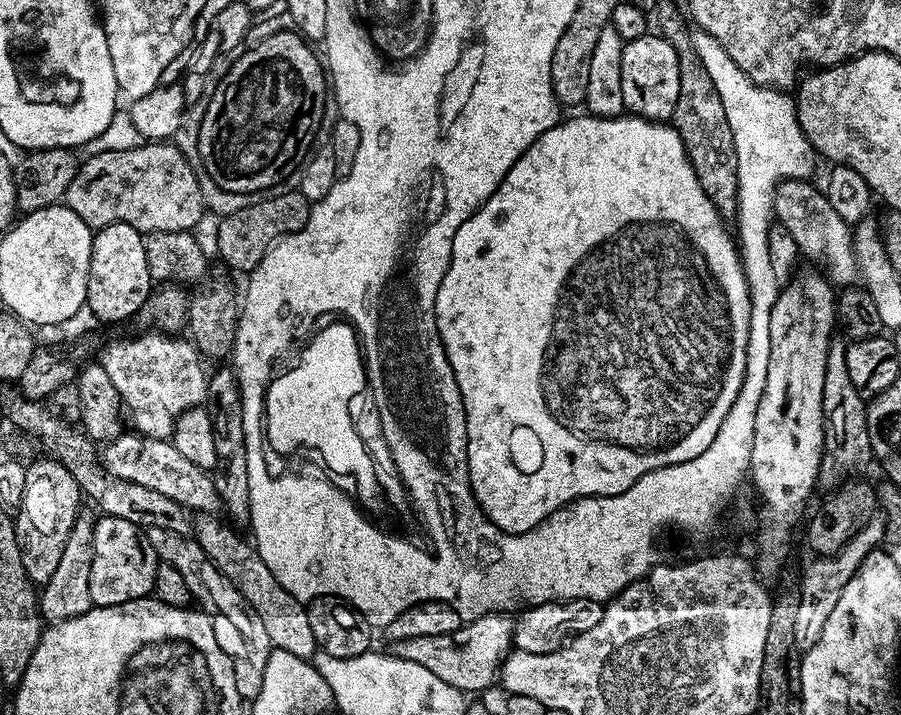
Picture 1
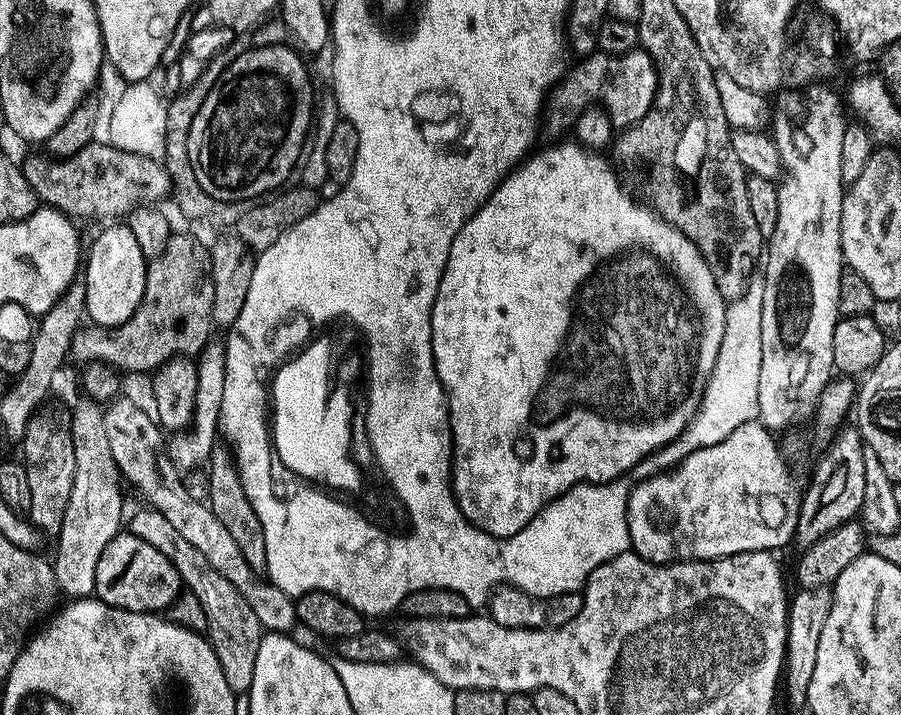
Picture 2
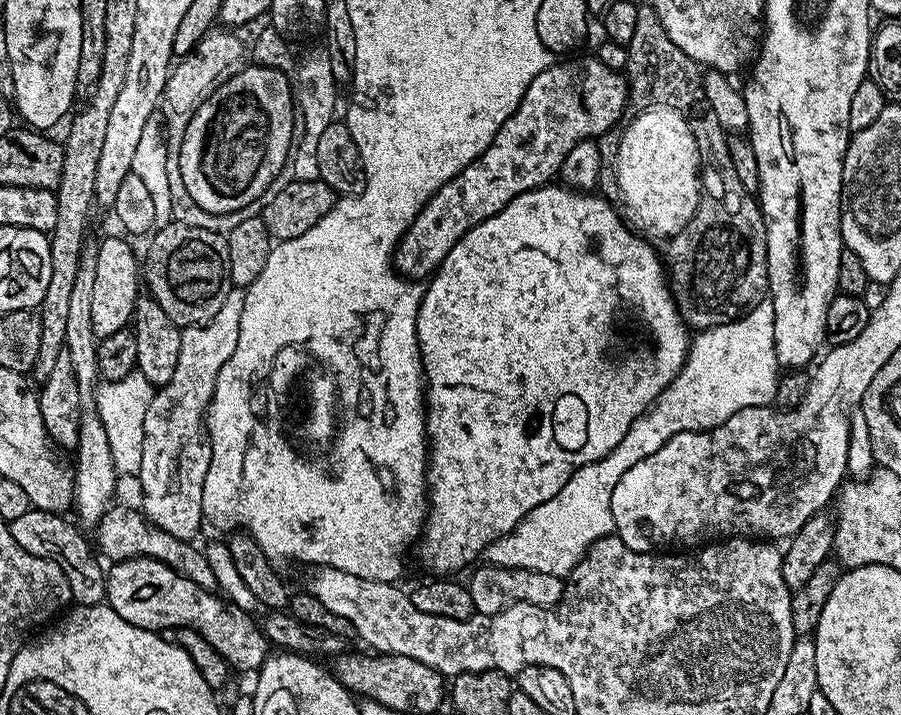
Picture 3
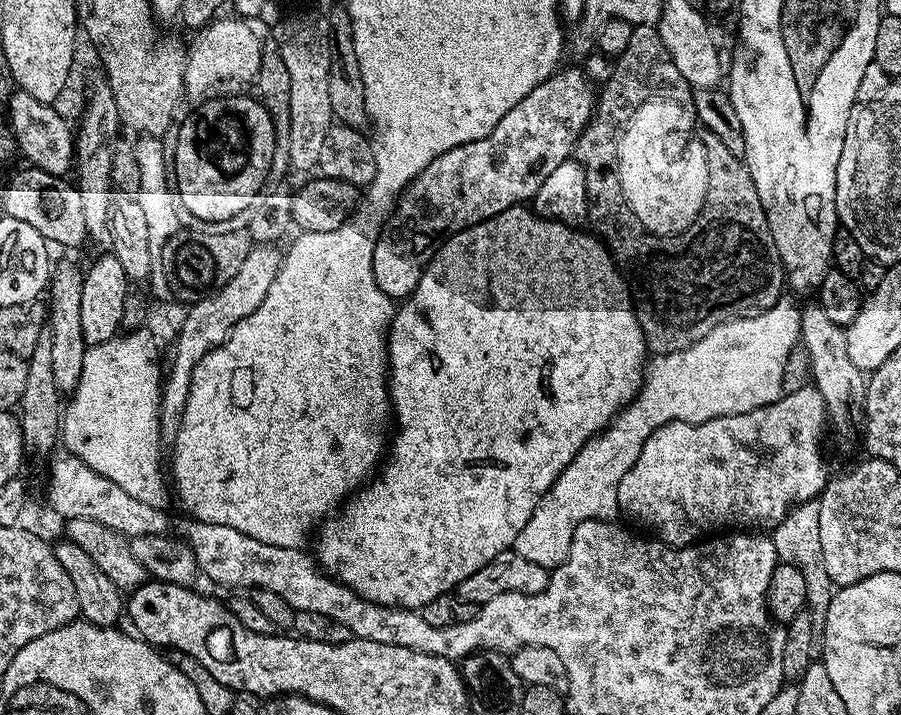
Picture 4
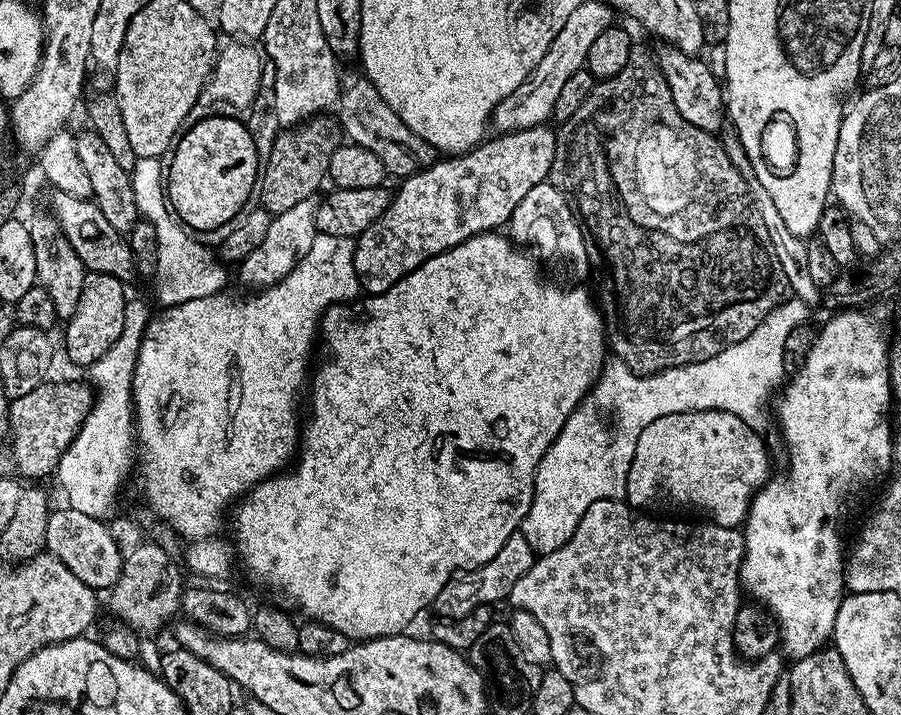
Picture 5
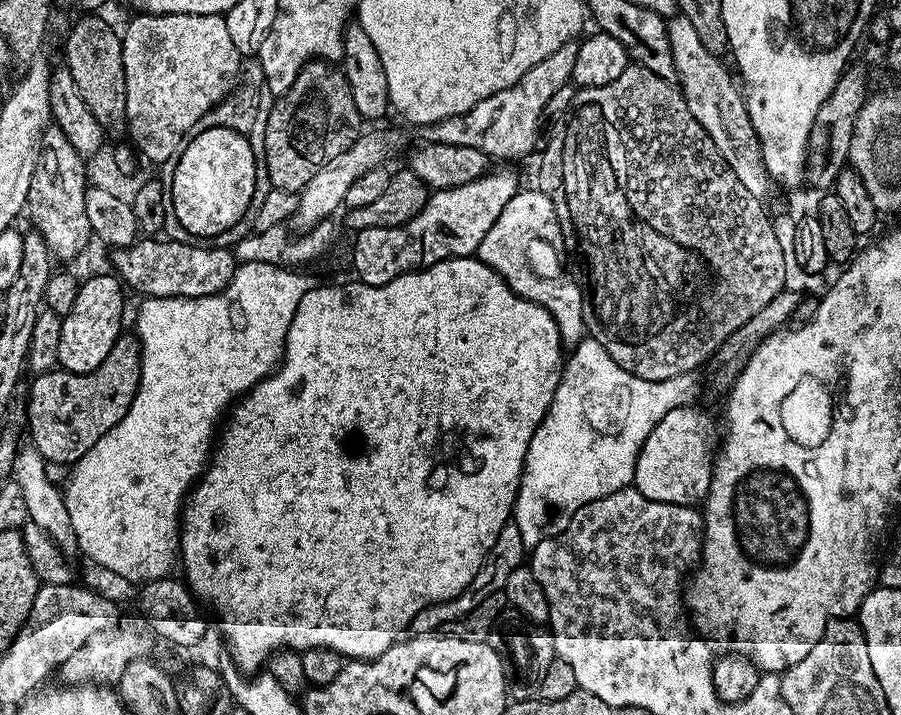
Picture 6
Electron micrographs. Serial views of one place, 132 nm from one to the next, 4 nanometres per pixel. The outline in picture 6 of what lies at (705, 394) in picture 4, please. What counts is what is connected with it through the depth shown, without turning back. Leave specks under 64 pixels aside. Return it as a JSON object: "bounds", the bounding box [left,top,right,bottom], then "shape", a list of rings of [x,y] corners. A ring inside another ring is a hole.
{"bounds":[514,338,696,550],"shape":[[[585,338],[567,357],[560,385],[526,450],[520,489],[516,495],[514,522],[522,534],[525,549],[531,550],[546,538],[556,536],[574,518],[582,506],[629,487],[636,479],[638,454],[650,438],[650,430],[675,408],[693,403],[696,396],[695,375],[675,376],[665,380],[643,380],[618,366],[597,340]]]}

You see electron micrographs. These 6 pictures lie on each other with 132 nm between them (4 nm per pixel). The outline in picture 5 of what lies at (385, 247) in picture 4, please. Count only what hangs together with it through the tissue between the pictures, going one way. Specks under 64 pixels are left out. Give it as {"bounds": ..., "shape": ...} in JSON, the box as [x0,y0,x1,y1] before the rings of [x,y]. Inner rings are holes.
{"bounds":[354,127,556,296],"shape":[[[551,127],[527,128],[521,132],[505,132],[493,135],[470,149],[469,152],[449,155],[437,159],[435,164],[422,168],[413,176],[399,181],[400,189],[395,189],[390,206],[378,222],[374,222],[361,236],[355,237],[354,270],[361,289],[367,295],[377,296],[390,290],[403,276],[410,274],[422,262],[464,244],[472,236],[481,232],[500,230],[507,225],[514,214],[518,202],[534,190],[534,186],[549,179],[548,171],[556,160],[556,136]]]}

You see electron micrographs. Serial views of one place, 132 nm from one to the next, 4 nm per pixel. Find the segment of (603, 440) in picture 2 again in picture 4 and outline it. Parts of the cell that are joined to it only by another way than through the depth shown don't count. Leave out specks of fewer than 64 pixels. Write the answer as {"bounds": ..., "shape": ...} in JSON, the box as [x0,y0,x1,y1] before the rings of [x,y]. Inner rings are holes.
{"bounds":[318,206,649,610],"shape":[[[517,206],[515,208],[508,208],[502,214],[490,218],[486,222],[462,230],[458,234],[450,237],[450,239],[438,249],[432,261],[426,266],[426,270],[422,274],[418,286],[414,286],[411,294],[393,311],[392,323],[390,325],[390,339],[388,342],[388,391],[390,393],[390,408],[394,413],[394,428],[396,424],[397,432],[396,437],[394,437],[393,440],[391,437],[390,440],[390,455],[383,461],[382,467],[379,469],[375,479],[365,483],[363,487],[339,509],[338,515],[335,518],[325,520],[318,532],[318,536],[320,535],[320,556],[318,555],[320,567],[324,569],[327,575],[339,580],[340,583],[345,584],[348,588],[354,589],[356,595],[366,598],[375,604],[384,604],[388,608],[410,608],[418,610],[422,606],[426,606],[426,602],[434,602],[434,598],[447,596],[453,590],[459,589],[463,580],[470,578],[470,574],[474,574],[474,570],[482,570],[482,566],[486,566],[486,562],[490,562],[498,554],[509,551],[509,549],[515,545],[522,526],[526,526],[526,522],[534,514],[536,505],[540,503],[540,498],[551,490],[552,483],[560,477],[565,466],[580,453],[587,440],[603,432],[604,429],[611,424],[612,419],[616,417],[622,405],[628,404],[640,393],[640,386],[644,383],[644,369],[646,367],[646,357],[649,355],[649,350],[647,342],[644,341],[644,331],[636,317],[634,300],[630,295],[629,285],[626,283],[620,269],[616,267],[616,263],[613,262],[611,252],[604,247],[603,243],[601,243],[595,235],[585,231],[586,233],[572,232],[568,236],[567,230],[563,227],[567,228],[559,219],[545,218],[535,211],[529,210],[527,207]]]}

